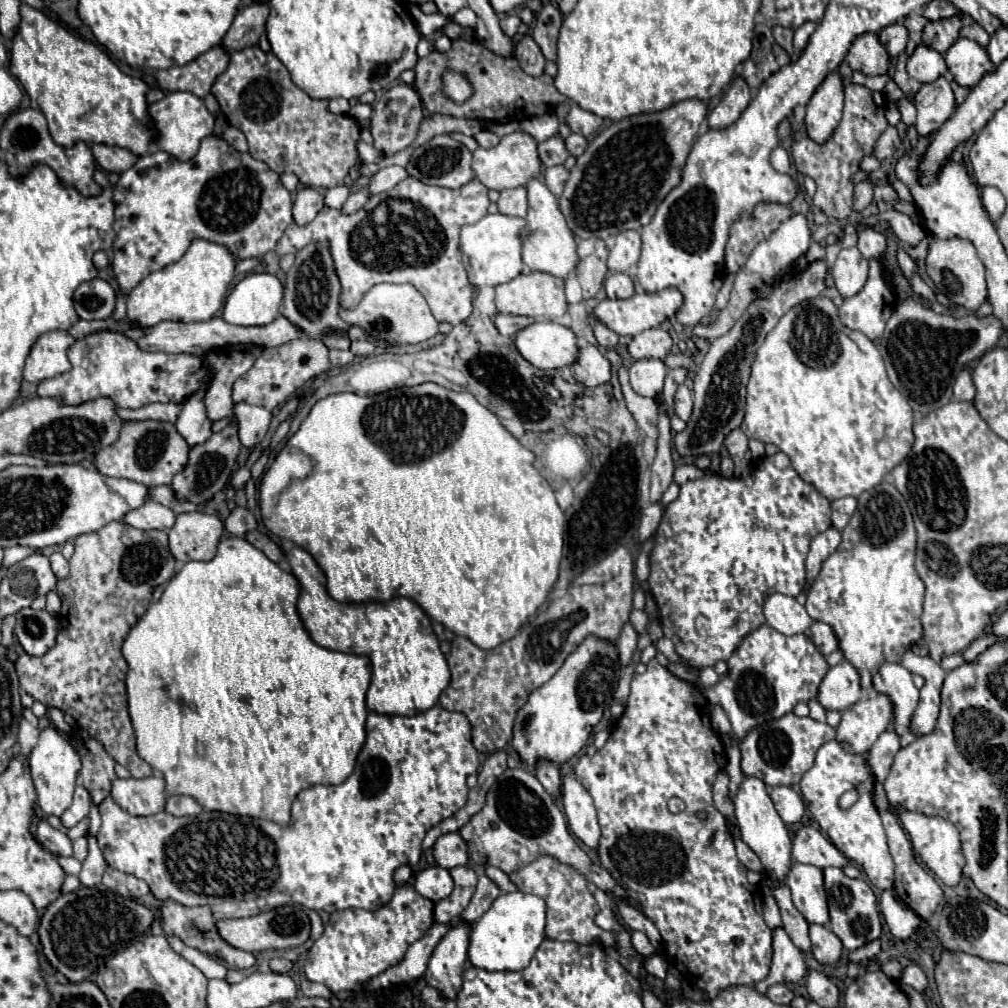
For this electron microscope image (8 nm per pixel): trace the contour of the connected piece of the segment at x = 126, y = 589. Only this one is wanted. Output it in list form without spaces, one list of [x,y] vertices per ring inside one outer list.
[[[111,521],[99,531],[79,535],[69,563],[69,577],[57,583],[59,597],[69,605],[67,619],[59,629],[57,643],[45,655],[19,655],[21,689],[35,701],[69,713],[79,729],[87,731],[119,765],[129,769],[131,777],[149,777],[153,769],[135,751],[125,695],[127,663],[121,655],[121,645],[129,629],[147,611],[153,589],[167,583],[175,573],[175,557],[167,547],[167,533],[141,531],[121,521]]]

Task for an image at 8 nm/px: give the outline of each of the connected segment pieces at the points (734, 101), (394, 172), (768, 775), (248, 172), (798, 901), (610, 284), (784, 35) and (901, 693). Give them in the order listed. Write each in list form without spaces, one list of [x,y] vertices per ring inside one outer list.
[[[737,77],[733,81],[733,85],[729,87],[729,91],[723,95],[721,103],[709,113],[709,117],[707,117],[709,127],[711,129],[727,129],[747,109],[749,101],[751,101],[751,89],[747,87],[747,83],[743,79]]]
[[[391,165],[391,167],[383,167],[381,171],[377,171],[371,181],[369,181],[369,187],[371,187],[371,195],[373,193],[383,193],[383,191],[389,191],[391,187],[395,187],[399,181],[403,181],[407,177],[407,171],[405,167],[397,167],[397,165]]]
[[[793,713],[783,715],[781,719],[763,723],[747,735],[741,743],[741,771],[745,777],[757,777],[769,787],[777,785],[797,785],[803,773],[813,765],[817,749],[835,738],[836,730],[827,723],[821,723],[811,717],[797,717]]]
[[[209,135],[201,141],[195,157],[189,161],[179,161],[167,151],[155,149],[139,157],[137,163],[121,173],[119,183],[113,191],[115,201],[115,223],[113,229],[117,239],[113,243],[114,276],[121,287],[121,295],[127,295],[135,285],[139,285],[149,273],[175,263],[189,249],[193,239],[205,239],[227,247],[235,259],[261,259],[265,253],[273,251],[281,239],[287,225],[293,223],[293,201],[289,191],[283,187],[279,173],[271,171],[263,161],[251,157],[249,153],[239,153],[223,137]]]
[[[795,861],[787,877],[787,887],[791,889],[795,907],[807,919],[807,923],[829,923],[827,895],[823,889],[823,871],[819,867]]]
[[[613,273],[605,279],[605,291],[609,299],[627,299],[631,297],[633,291],[633,281],[627,273]]]
[[[775,27],[775,29],[773,29],[773,37],[775,37],[775,41],[789,53],[791,61],[795,63],[795,61],[799,59],[799,55],[797,55],[795,49],[793,49],[793,31],[787,31],[785,27]]]
[[[883,663],[879,673],[873,677],[873,687],[891,699],[895,733],[899,735],[901,747],[907,747],[917,739],[917,733],[911,729],[911,717],[919,701],[919,689],[913,685],[913,673],[899,663]]]

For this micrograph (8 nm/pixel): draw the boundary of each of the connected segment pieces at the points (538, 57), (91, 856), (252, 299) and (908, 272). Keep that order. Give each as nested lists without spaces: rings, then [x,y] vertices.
[[[525,35],[515,45],[515,59],[523,67],[523,71],[527,71],[529,75],[537,77],[537,75],[543,75],[543,71],[545,71],[545,57],[531,35]]]
[[[87,835],[87,841],[89,841],[89,853],[87,853],[87,859],[83,861],[83,869],[79,873],[79,881],[87,887],[95,887],[97,883],[101,883],[101,877],[107,869],[107,863],[103,859],[103,853],[101,849],[97,847],[97,839],[93,835]]]
[[[249,273],[229,293],[223,319],[231,325],[267,325],[279,317],[283,285],[275,275]]]
[[[903,249],[897,251],[897,259],[899,259],[899,267],[901,267],[903,275],[905,275],[907,279],[911,279],[911,277],[915,275],[915,261],[913,261]]]

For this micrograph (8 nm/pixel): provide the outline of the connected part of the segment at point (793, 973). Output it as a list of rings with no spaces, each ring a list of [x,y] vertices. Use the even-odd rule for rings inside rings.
[[[783,929],[773,931],[773,963],[763,981],[755,985],[759,993],[765,993],[775,983],[797,983],[807,975],[805,955],[799,951]]]

